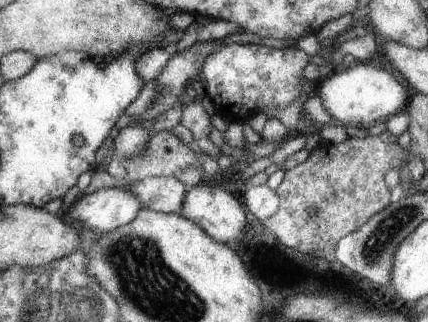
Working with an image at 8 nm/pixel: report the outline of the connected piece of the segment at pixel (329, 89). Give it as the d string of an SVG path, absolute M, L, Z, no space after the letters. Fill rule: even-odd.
M381 62L358 63L355 68L348 68L340 74L332 75L322 82L319 97L326 107L332 122L344 126L367 127L392 117L408 105L411 92L402 86L391 71L382 68Z

